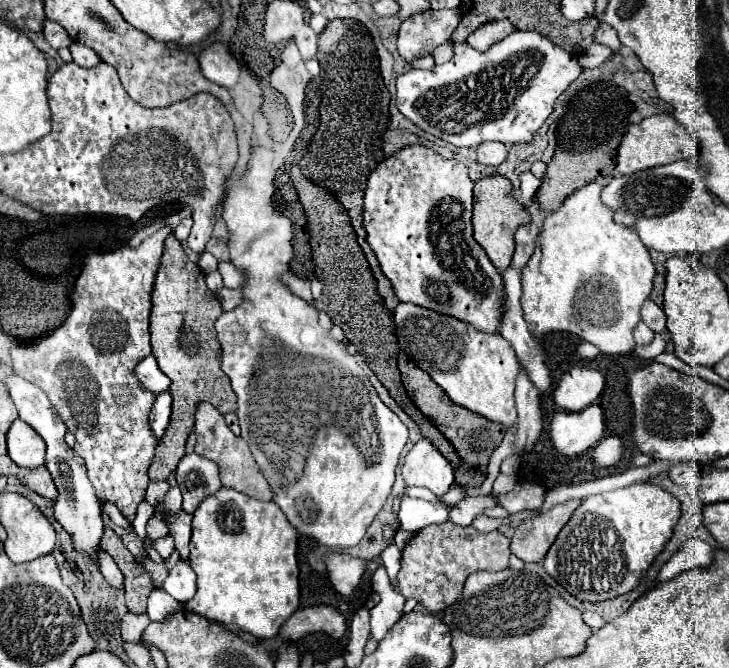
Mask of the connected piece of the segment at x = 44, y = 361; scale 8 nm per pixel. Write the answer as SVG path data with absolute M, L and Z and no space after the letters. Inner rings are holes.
M162 227L158 233L144 239L138 247L122 247L112 253L92 253L86 257L80 277L76 279L72 293L72 311L66 321L50 335L36 339L34 343L12 343L10 357L16 375L38 385L58 411L66 429L76 435L74 451L86 461L90 483L96 489L100 501L112 501L124 517L130 521L136 517L136 507L144 499L148 479L148 467L158 447L158 437L150 431L150 409L156 395L144 391L134 377L134 367L150 355L150 293L154 277L160 265L164 239L172 233L170 227Z

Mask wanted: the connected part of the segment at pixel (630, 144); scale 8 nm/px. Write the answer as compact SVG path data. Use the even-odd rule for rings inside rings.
M654 115L628 127L618 149L616 171L620 175L632 175L642 169L666 165L678 159L692 159L694 156L698 156L698 141L678 121L674 121L672 115Z

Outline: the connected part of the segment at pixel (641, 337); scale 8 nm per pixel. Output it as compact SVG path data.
M640 321L634 327L634 341L636 341L636 345L648 345L652 339L654 339L654 331L646 323Z

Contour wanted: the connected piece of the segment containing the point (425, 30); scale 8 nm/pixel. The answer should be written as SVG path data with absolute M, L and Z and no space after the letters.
M428 9L402 21L398 29L398 53L404 57L404 61L430 55L438 45L444 43L444 39L450 37L450 31L458 27L460 19L462 9Z

